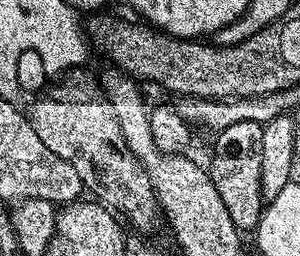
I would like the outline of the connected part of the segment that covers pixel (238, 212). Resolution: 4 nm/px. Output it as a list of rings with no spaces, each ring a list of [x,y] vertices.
[[[257,121],[233,123],[233,127],[218,130],[215,141],[215,158],[209,164],[213,187],[229,210],[229,219],[241,231],[254,231],[265,208],[265,198],[261,191],[261,135],[263,125]]]

